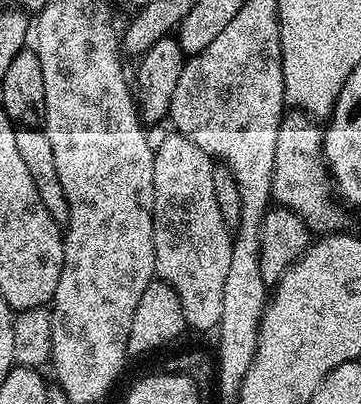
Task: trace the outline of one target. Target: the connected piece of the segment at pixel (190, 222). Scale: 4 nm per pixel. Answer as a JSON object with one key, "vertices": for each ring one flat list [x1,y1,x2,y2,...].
{"vertices":[[170,132,153,151,153,239,155,240,156,277,175,288,175,296,183,304,186,327,192,330,216,331,223,309,223,286,230,271,234,235,225,225,215,200,215,159,199,144,191,144,182,134]]}

